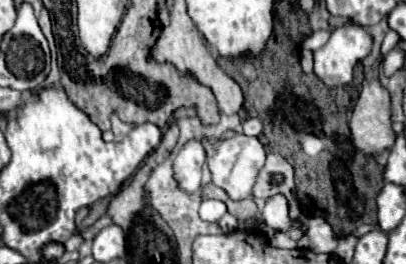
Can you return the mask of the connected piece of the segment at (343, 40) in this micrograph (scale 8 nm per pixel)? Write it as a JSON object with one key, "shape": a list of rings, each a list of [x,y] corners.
{"shape":[[[343,25],[331,31],[329,41],[313,53],[315,75],[327,87],[345,87],[353,81],[355,65],[373,49],[373,37],[359,25]]]}

